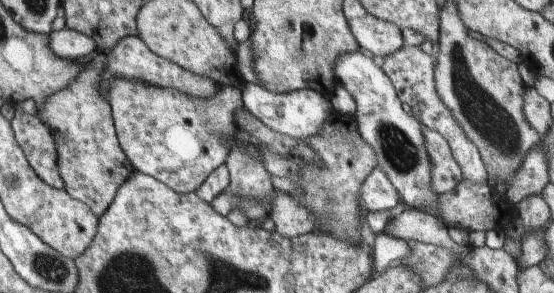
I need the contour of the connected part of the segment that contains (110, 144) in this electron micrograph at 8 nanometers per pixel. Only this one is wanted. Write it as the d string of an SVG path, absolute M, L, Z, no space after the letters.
M103 52L94 54L68 86L48 96L35 112L52 134L63 189L68 196L88 206L96 217L106 212L118 187L133 170L115 135L109 102L100 94L100 74L106 56Z

